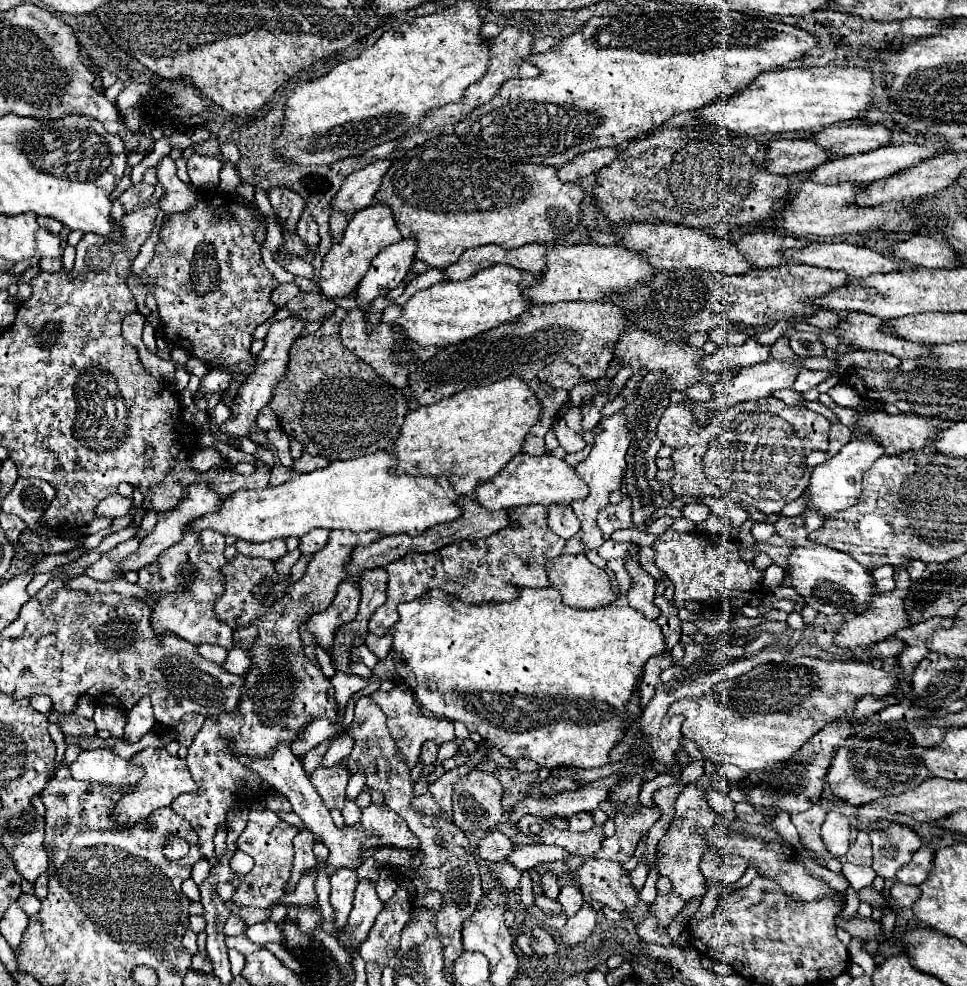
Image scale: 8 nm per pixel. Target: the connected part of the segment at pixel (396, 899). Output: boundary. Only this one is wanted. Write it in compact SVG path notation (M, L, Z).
M398 884L394 896L384 902L382 912L376 916L372 934L368 936L368 942L364 942L364 946L360 948L360 956L366 962L376 962L382 968L388 966L388 962L396 956L396 950L400 948L400 936L410 924L410 914L410 892L404 884Z

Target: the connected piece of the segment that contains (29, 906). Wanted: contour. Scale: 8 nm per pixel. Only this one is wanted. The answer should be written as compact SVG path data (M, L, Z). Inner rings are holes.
M20 894L20 898L16 900L20 904L20 908L28 914L28 916L34 916L40 912L40 900L34 896L34 894Z

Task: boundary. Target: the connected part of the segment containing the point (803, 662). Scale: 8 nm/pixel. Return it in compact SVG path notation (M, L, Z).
M788 658L780 664L764 664L754 670L740 674L734 680L722 680L716 684L716 690L698 698L684 698L674 702L668 708L668 714L682 714L686 720L682 724L682 736L696 742L702 756L712 762L728 762L746 772L752 770L772 770L784 762L784 758L792 758L796 750L812 736L820 726L832 722L846 714L846 708L856 704L864 694L886 696L894 694L896 680L886 676L884 670L874 668L872 664L856 664L856 662L826 662L816 658Z

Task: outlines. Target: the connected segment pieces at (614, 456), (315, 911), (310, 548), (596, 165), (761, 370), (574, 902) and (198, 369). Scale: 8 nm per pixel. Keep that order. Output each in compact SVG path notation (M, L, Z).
M616 412L614 416L604 418L600 422L600 426L602 426L602 432L596 436L596 444L594 444L590 456L576 466L576 474L590 488L590 492L588 492L588 496L584 500L574 500L572 502L572 508L574 508L576 516L582 522L582 528L578 532L578 540L584 546L584 550L598 550L604 544L602 532L596 526L596 516L598 516L598 512L604 506L610 504L610 492L622 488L622 474L626 470L624 456L626 456L626 450L628 450L628 430L626 430L626 418L624 418L624 414Z
M288 906L288 916L286 920L296 918L300 924L300 930L304 934L312 936L312 928L320 924L320 908L318 906Z
M312 530L312 532L304 534L304 536L300 538L298 550L300 550L302 554L314 554L314 552L322 550L322 548L326 546L326 542L328 542L328 534L330 534L328 530Z
M596 148L590 152L578 154L576 158L572 158L572 162L558 168L558 178L562 182L576 182L592 172L598 174L604 166L614 162L616 156L618 156L618 152L614 148Z
M766 362L766 364L756 364L750 368L744 368L738 372L738 376L728 378L728 380L718 380L716 384L710 386L710 390L714 392L712 398L708 402L694 402L692 406L692 414L696 416L696 422L704 422L706 420L706 412L710 410L720 410L720 408L730 408L736 406L738 402L746 402L746 400L762 400L768 398L772 394L772 390L782 390L782 388L792 388L798 372L802 368L792 366L788 362Z
M566 884L566 886L562 886L562 890L560 890L558 902L562 904L562 912L564 912L564 916L570 918L570 916L574 916L574 914L582 908L584 898L582 898L580 890L576 890L576 886Z
M195 357L189 358L185 367L188 370L188 372L190 372L190 374L195 375L199 378L202 378L203 376L208 374L210 371L207 365L205 365L204 363L202 363L199 359Z

